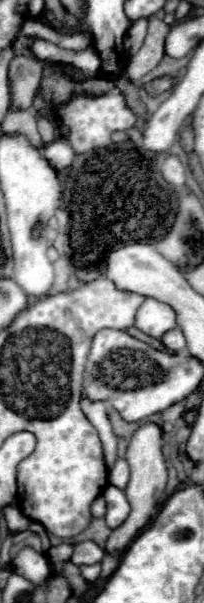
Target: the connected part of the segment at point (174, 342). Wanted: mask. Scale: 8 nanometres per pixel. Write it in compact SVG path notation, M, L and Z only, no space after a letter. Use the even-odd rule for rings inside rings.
M171 329L167 331L163 337L161 337L161 343L169 349L169 351L175 351L175 353L187 353L187 347L185 347L185 337L179 329Z

